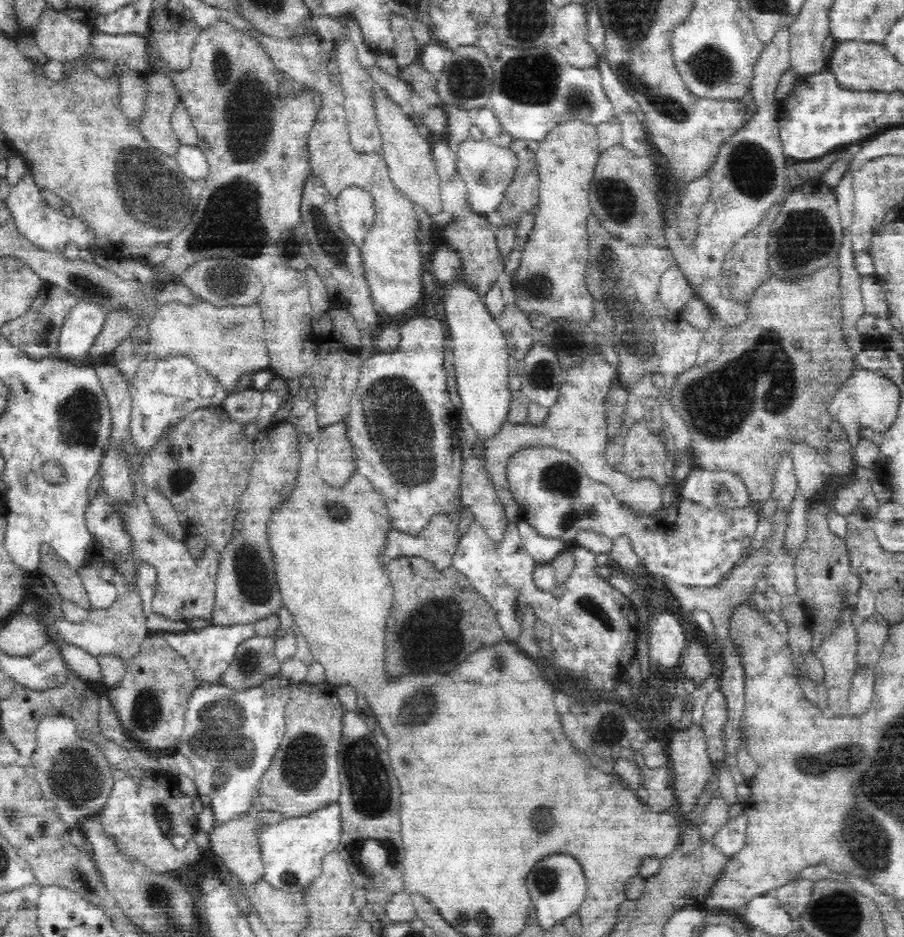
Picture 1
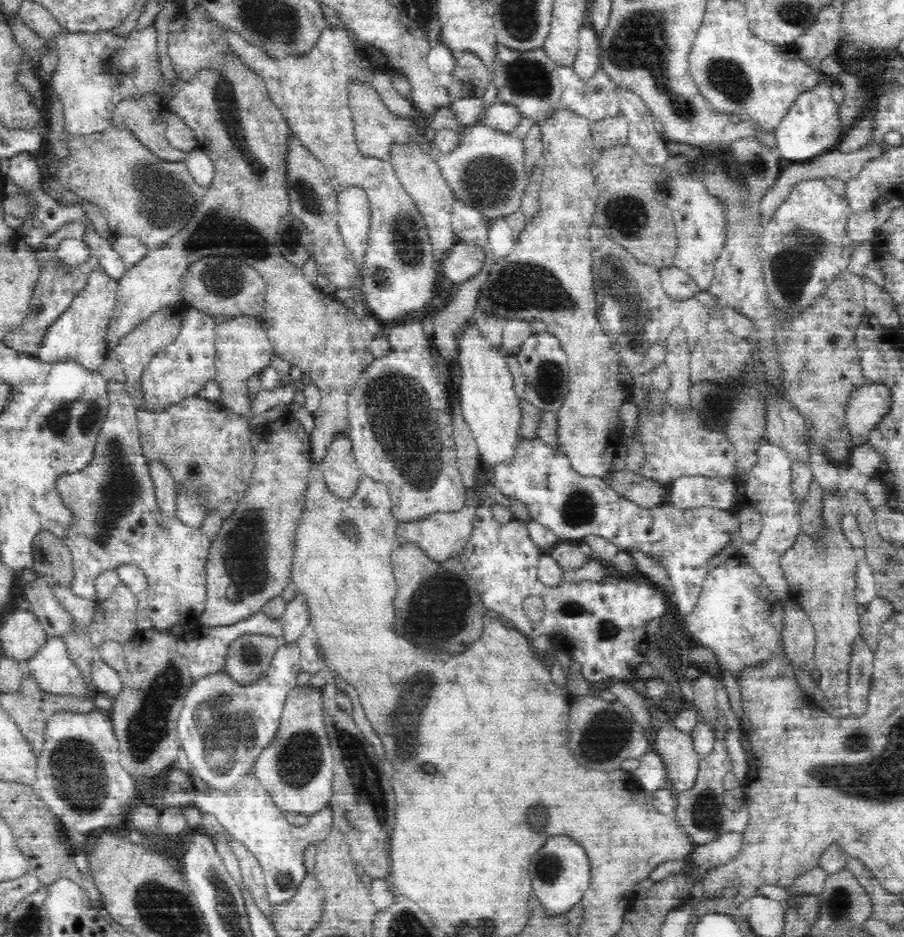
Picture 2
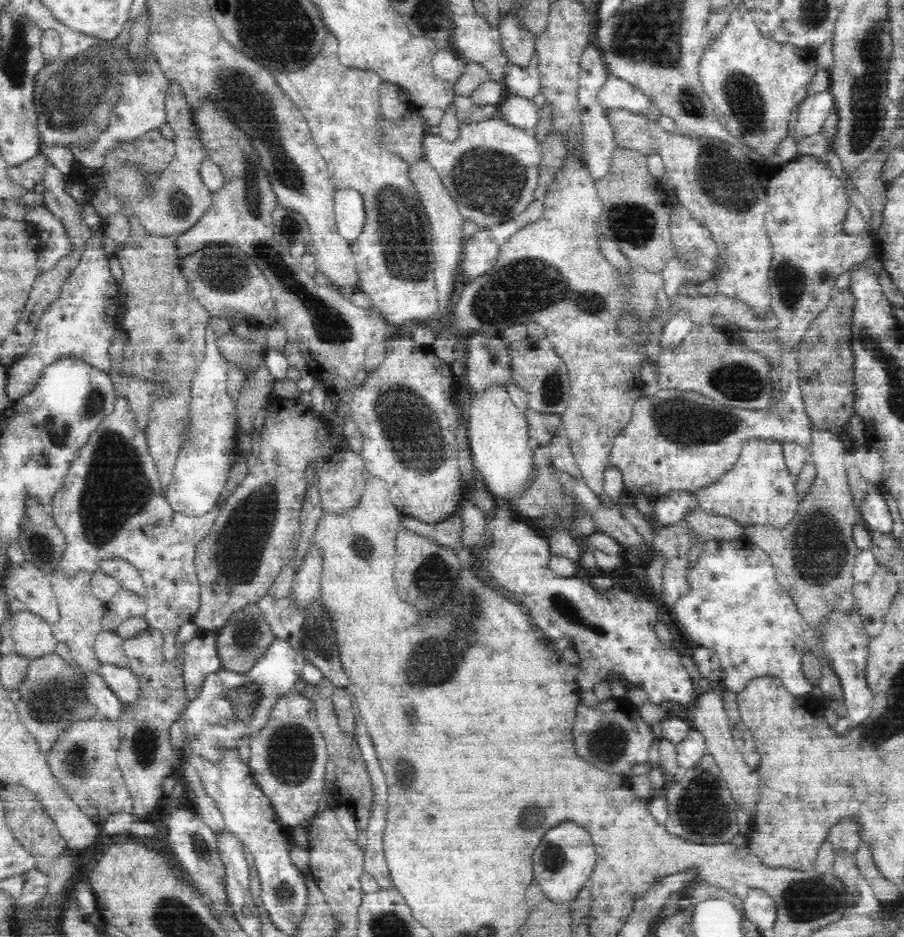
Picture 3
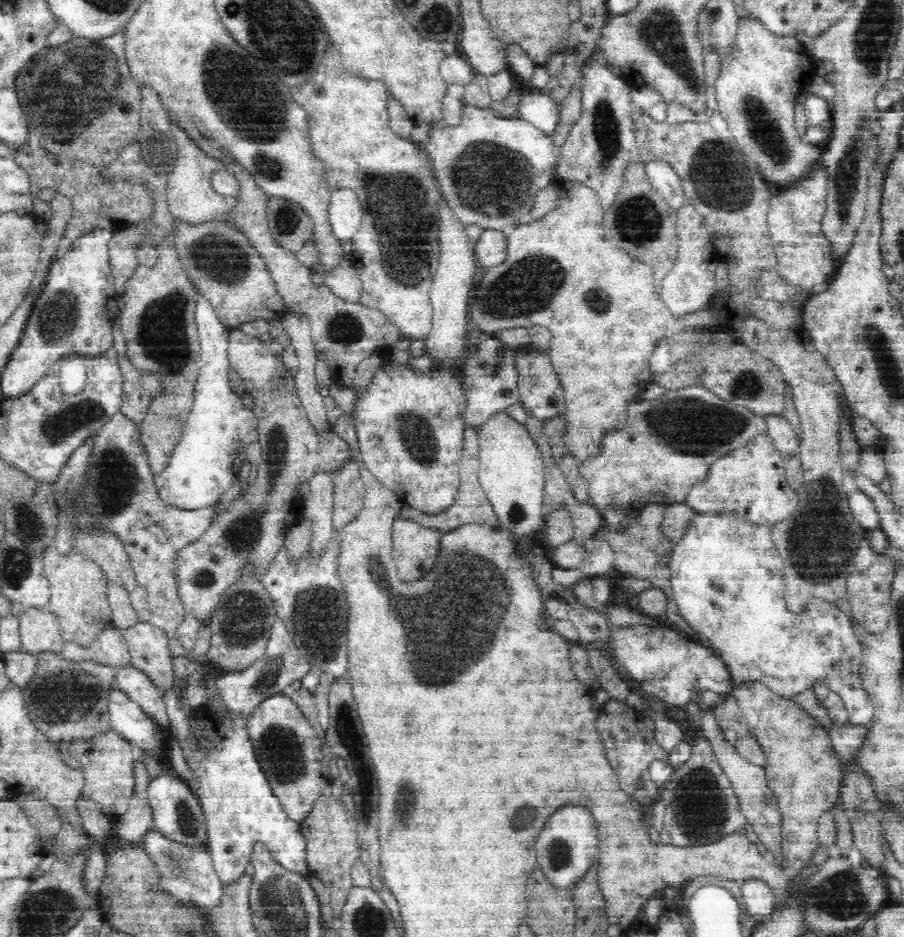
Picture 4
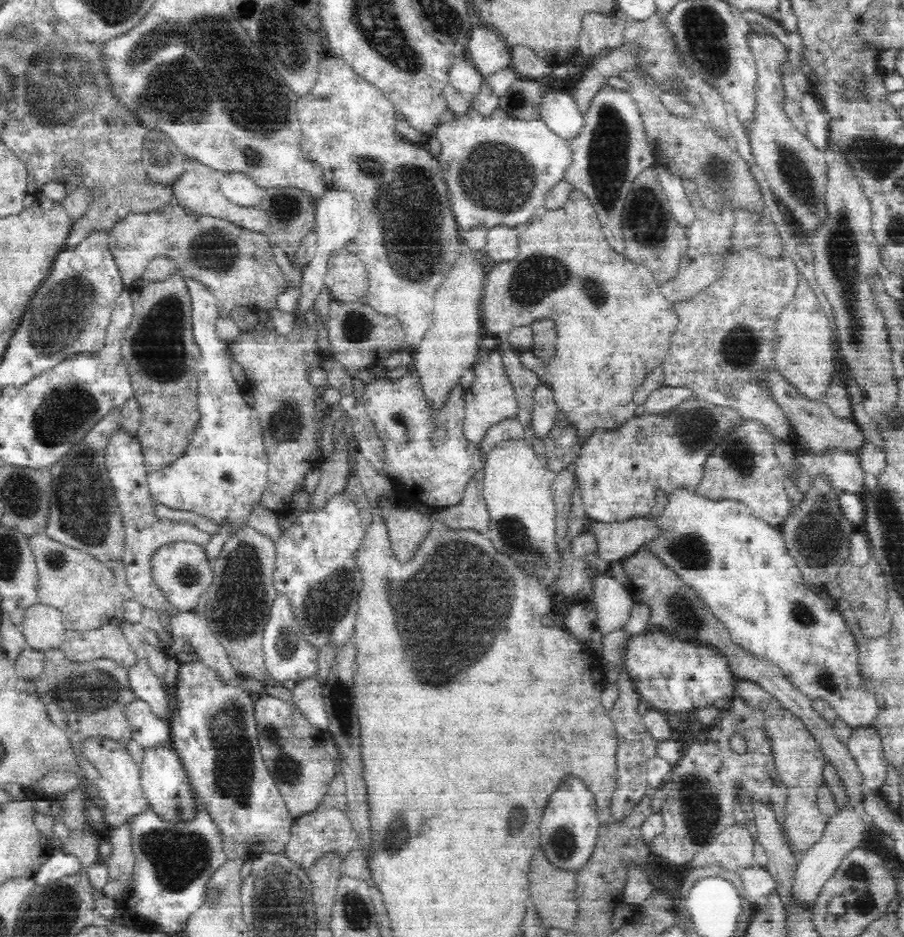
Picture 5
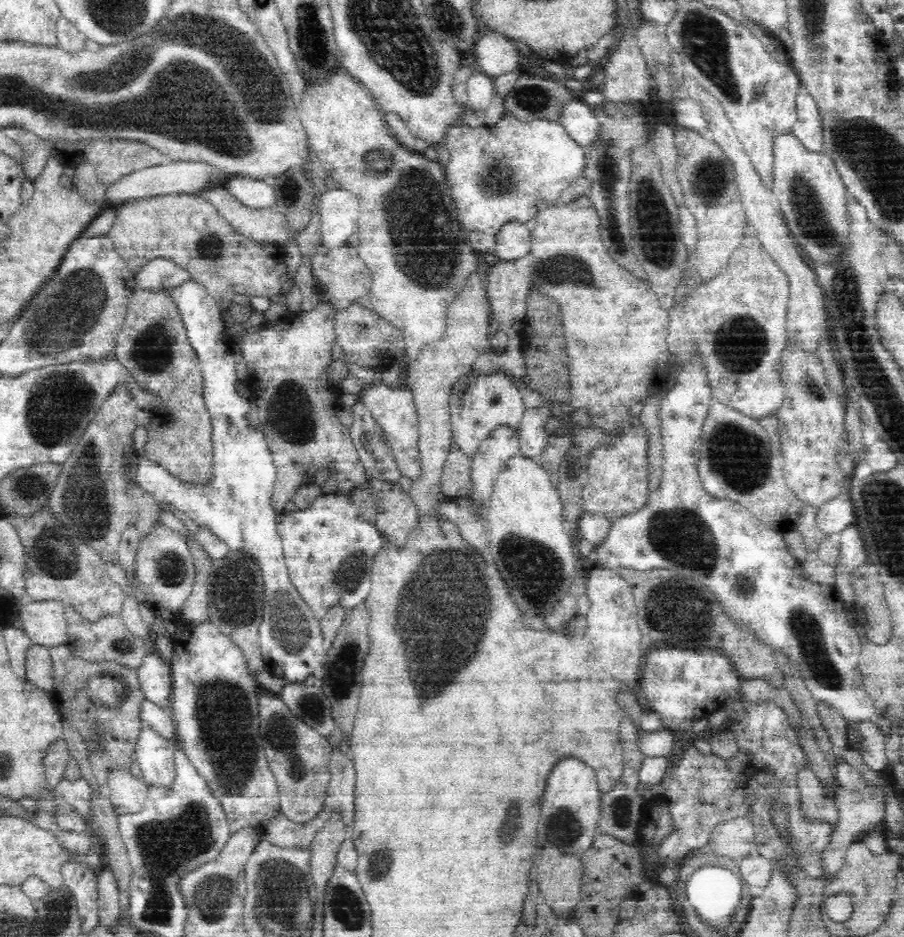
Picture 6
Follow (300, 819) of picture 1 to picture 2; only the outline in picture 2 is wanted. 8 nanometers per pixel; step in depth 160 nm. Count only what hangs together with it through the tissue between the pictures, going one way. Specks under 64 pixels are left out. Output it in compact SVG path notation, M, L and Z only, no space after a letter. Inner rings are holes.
M253 769L246 770L244 774L238 776L238 780L230 786L226 786L226 789L219 788L213 784L208 784L206 788L195 789L191 794L186 792L176 791L176 794L170 794L170 792L163 793L163 798L160 802L159 811L164 812L164 809L172 808L172 806L181 807L194 807L196 806L201 811L207 811L212 813L218 819L218 822L238 840L247 850L250 852L260 863L263 878L265 879L265 888L267 891L267 897L270 906L273 909L279 909L285 904L288 904L296 896L300 888L301 881L306 872L303 862L304 847L311 840L320 840L325 838L328 828L333 821L334 815L330 808L324 808L320 812L315 812L310 816L311 820L305 826L294 826L293 822L276 806L273 798L269 795L269 792L262 786L262 783L258 780Z

